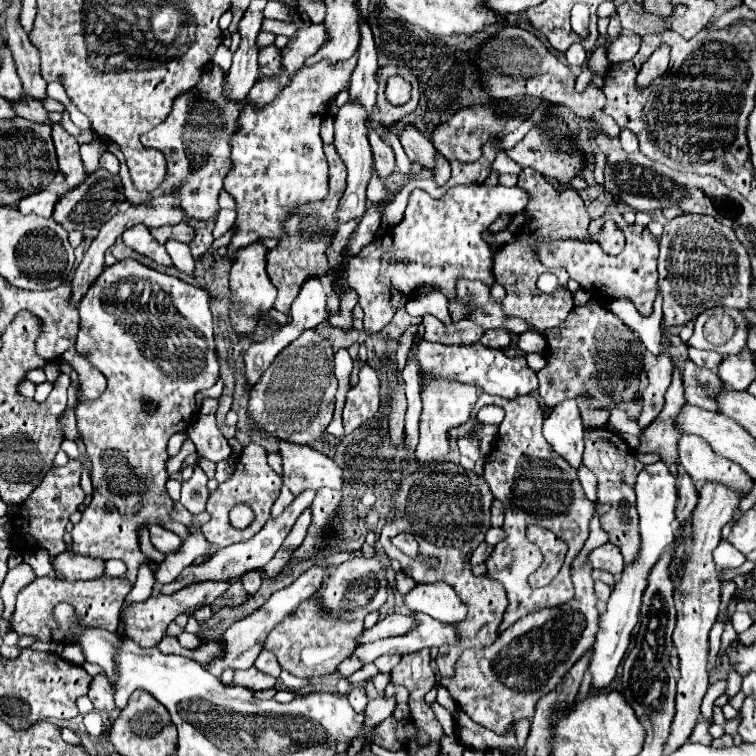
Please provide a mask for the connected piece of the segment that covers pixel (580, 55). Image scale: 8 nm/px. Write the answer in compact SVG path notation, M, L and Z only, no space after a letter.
M573 44L573 46L565 52L565 58L567 58L567 64L569 64L569 66L583 66L585 60L587 60L587 52L583 50L581 44Z

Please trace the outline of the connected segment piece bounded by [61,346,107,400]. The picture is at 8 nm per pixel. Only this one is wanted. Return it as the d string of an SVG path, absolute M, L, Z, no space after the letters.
M73 346L67 352L63 352L61 358L79 374L79 394L83 398L95 400L95 398L99 398L103 394L105 384L107 384L105 376L87 360L87 356L79 354L75 350L75 346Z

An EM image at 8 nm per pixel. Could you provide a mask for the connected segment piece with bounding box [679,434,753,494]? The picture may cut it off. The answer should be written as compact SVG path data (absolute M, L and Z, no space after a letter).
M683 434L679 440L679 464L695 486L717 482L741 494L749 494L753 488L753 478L739 464L715 454L707 440L693 434Z

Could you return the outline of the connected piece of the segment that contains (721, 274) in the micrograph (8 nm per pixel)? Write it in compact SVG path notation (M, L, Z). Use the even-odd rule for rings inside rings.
M683 214L665 224L659 252L659 288L663 292L663 326L683 326L697 318L701 312L717 306L729 306L737 310L747 310L751 300L751 264L745 246L737 240L735 230L723 226L711 216Z

